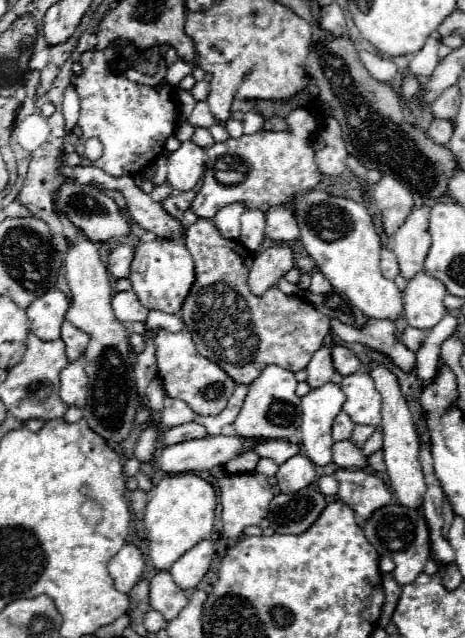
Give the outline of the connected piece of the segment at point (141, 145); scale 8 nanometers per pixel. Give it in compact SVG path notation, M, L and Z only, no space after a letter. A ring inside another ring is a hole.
M108 47L104 51L86 51L80 59L84 73L80 77L72 77L72 85L80 97L78 125L84 131L76 153L82 157L84 165L94 165L112 177L138 175L150 167L164 153L164 143L174 133L178 121L178 107L172 99L172 87L154 91L152 87L128 81L124 77L124 63L112 65L118 53L118 47ZM90 137L100 139L104 145L104 153L96 161L88 161L84 155L84 141Z

